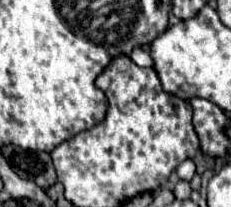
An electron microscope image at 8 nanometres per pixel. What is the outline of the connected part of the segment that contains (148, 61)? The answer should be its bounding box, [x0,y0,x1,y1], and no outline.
[131,47,153,67]

